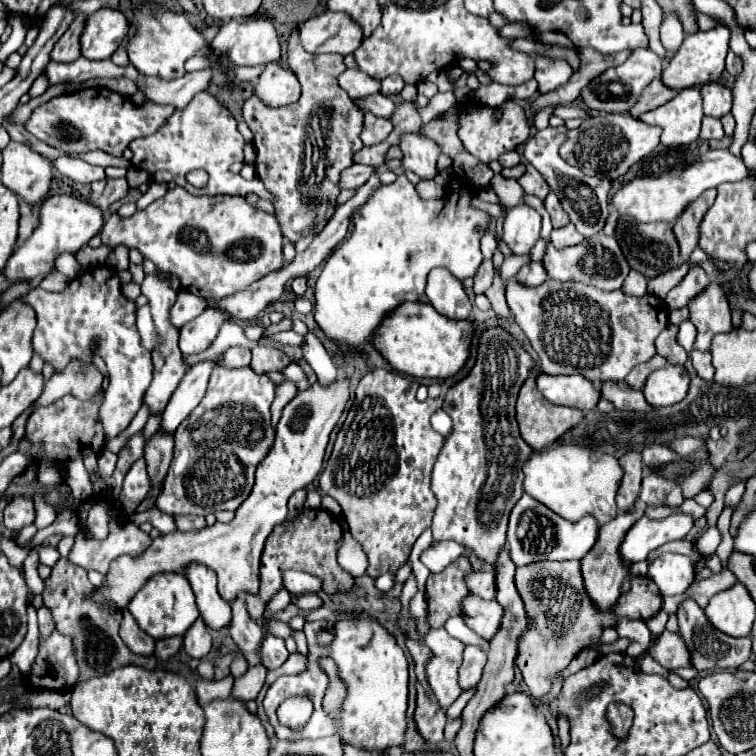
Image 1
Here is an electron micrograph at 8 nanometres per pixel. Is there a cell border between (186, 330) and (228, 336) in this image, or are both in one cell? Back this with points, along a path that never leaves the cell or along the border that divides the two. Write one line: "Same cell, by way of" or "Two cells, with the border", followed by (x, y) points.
Two cells, with the border (182, 354), (189, 356), (200, 354), (207, 350), (217, 338), (225, 319), (230, 318)

